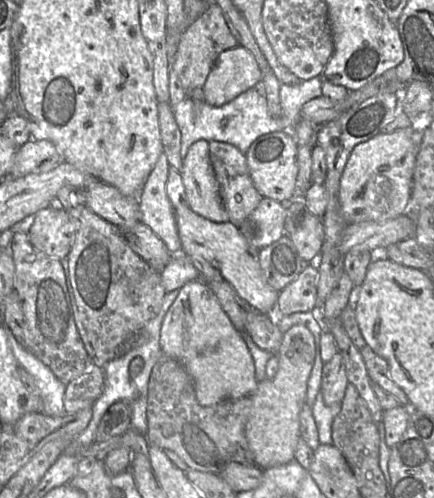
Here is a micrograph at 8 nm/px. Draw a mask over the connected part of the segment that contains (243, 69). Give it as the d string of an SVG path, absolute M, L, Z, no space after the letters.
M243 46L223 51L215 61L203 86L203 99L215 107L223 106L262 81L253 55Z

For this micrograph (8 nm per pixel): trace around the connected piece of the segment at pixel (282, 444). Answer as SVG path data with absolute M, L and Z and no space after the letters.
M294 325L283 334L277 353L278 369L272 379L258 382L250 396L252 408L245 426L245 435L256 466L266 470L295 459L300 438L299 414L304 403L308 379L315 359L315 339L304 325Z

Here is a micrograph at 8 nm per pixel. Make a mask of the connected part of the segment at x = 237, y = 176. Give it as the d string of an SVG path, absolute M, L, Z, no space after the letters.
M220 141L209 142L209 153L215 177L219 185L224 207L229 215L229 222L236 227L253 212L262 201L262 195L255 188L247 166L246 155L237 147Z

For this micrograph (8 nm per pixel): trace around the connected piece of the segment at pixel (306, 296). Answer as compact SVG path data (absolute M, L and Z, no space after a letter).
M319 259L306 263L294 281L279 292L276 312L290 315L296 312L312 312L317 305Z

